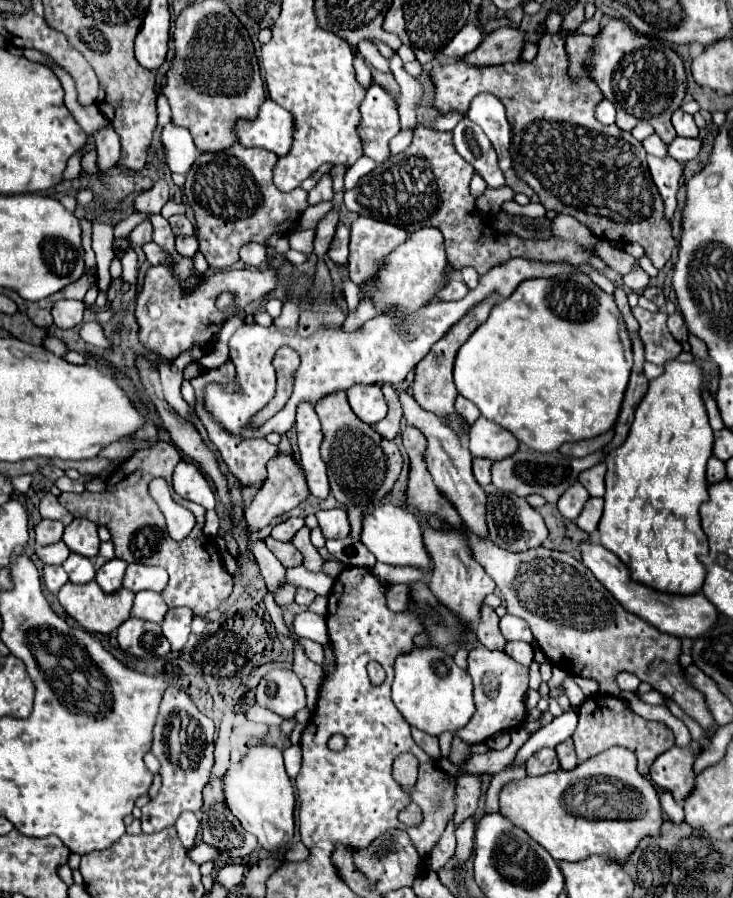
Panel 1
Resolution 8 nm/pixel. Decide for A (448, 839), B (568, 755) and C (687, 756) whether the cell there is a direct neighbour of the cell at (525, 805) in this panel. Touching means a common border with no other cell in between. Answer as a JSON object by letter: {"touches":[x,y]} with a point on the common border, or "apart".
{"A":"apart","B":{"touches":[569,769]},"C":{"touches":[653,783]}}

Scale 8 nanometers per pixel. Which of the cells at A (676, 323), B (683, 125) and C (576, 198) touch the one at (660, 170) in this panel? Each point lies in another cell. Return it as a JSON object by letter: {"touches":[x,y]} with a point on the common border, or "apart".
{"A":"apart","B":"apart","C":{"touches":[656,188]}}

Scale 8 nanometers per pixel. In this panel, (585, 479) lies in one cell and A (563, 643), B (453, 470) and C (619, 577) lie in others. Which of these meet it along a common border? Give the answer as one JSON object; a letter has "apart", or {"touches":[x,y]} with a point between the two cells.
{"A":"apart","B":"apart","C":"apart"}

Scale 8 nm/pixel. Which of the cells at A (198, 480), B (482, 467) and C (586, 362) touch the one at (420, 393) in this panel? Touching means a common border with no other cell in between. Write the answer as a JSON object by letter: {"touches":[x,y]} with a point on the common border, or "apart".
{"A":"apart","B":"apart","C":{"touches":[465,342]}}

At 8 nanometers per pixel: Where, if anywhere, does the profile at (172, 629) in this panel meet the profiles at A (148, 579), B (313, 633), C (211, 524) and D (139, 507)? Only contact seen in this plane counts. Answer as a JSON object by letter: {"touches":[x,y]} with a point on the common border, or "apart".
{"A":"apart","B":"apart","C":"apart","D":{"touches":[185,606]}}

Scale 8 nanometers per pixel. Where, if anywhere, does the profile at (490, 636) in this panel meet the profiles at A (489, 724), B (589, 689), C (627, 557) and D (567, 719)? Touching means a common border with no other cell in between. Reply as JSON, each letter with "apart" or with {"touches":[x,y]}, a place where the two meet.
{"A":{"touches":[489,648]},"B":"apart","C":"apart","D":"apart"}

